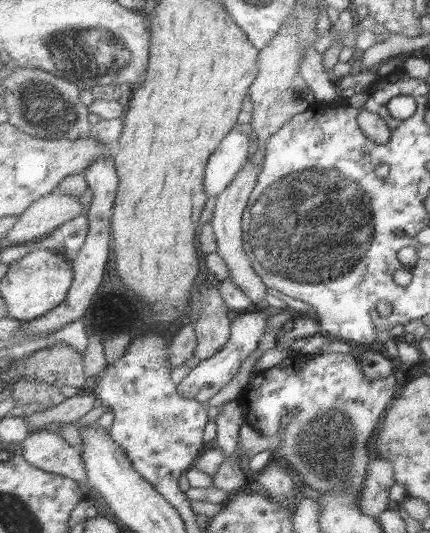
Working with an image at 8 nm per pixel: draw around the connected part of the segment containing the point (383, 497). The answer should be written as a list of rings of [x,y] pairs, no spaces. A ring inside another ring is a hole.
[[[371,460],[365,472],[363,488],[359,492],[360,510],[367,516],[377,517],[387,509],[389,488],[394,483],[393,465],[389,460]]]

